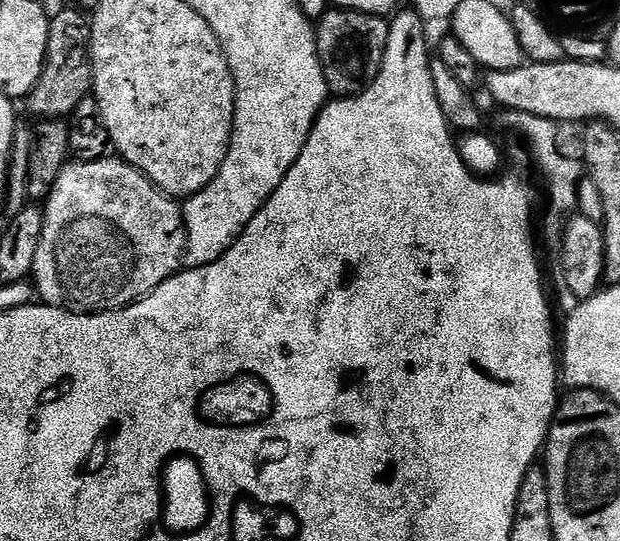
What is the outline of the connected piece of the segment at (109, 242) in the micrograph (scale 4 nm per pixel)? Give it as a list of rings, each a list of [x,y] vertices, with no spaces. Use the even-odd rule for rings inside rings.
[[[106,156],[94,162],[70,161],[63,168],[63,172],[59,172],[59,180],[55,180],[49,197],[43,203],[43,213],[43,240],[39,240],[39,252],[35,252],[31,282],[40,301],[46,306],[58,306],[64,310],[73,310],[77,314],[101,314],[104,310],[119,310],[122,306],[129,306],[132,302],[152,294],[155,288],[159,288],[159,284],[163,284],[172,274],[178,273],[185,261],[185,216],[182,207],[169,195],[164,194],[147,175],[138,172],[130,162],[122,162],[120,157]]]

